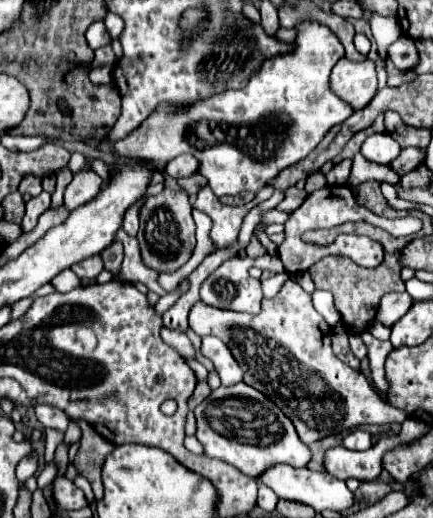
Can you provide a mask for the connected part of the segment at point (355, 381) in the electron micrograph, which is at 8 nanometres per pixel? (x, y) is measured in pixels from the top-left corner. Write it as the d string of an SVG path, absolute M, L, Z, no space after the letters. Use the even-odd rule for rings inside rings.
M287 280L275 298L265 298L263 310L255 316L197 302L189 312L189 326L199 336L219 336L231 348L245 372L243 382L267 394L295 422L295 430L305 444L347 428L391 424L407 418L407 412L387 404L359 370L351 370L331 352L333 330L313 308L311 294L295 280Z

